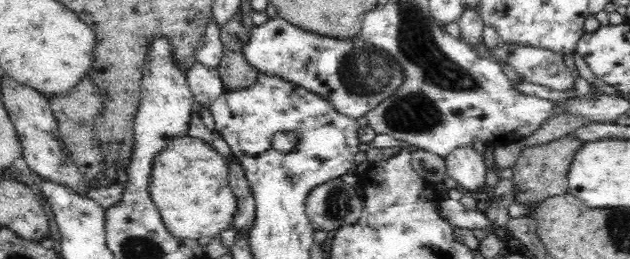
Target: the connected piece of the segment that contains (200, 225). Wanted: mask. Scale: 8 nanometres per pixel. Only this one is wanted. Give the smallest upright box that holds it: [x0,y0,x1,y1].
[148,135,237,242]

